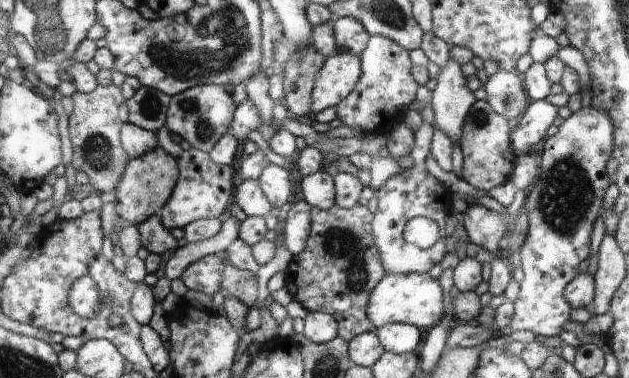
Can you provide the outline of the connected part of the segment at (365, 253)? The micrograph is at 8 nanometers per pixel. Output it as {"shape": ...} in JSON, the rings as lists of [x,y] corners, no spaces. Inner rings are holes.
{"shape":[[[335,204],[328,210],[312,207],[310,216],[313,222],[308,246],[290,260],[285,285],[308,311],[333,316],[338,323],[338,337],[349,342],[362,333],[375,330],[366,316],[366,308],[370,293],[387,274],[373,235],[373,213],[366,205],[345,209]]]}

